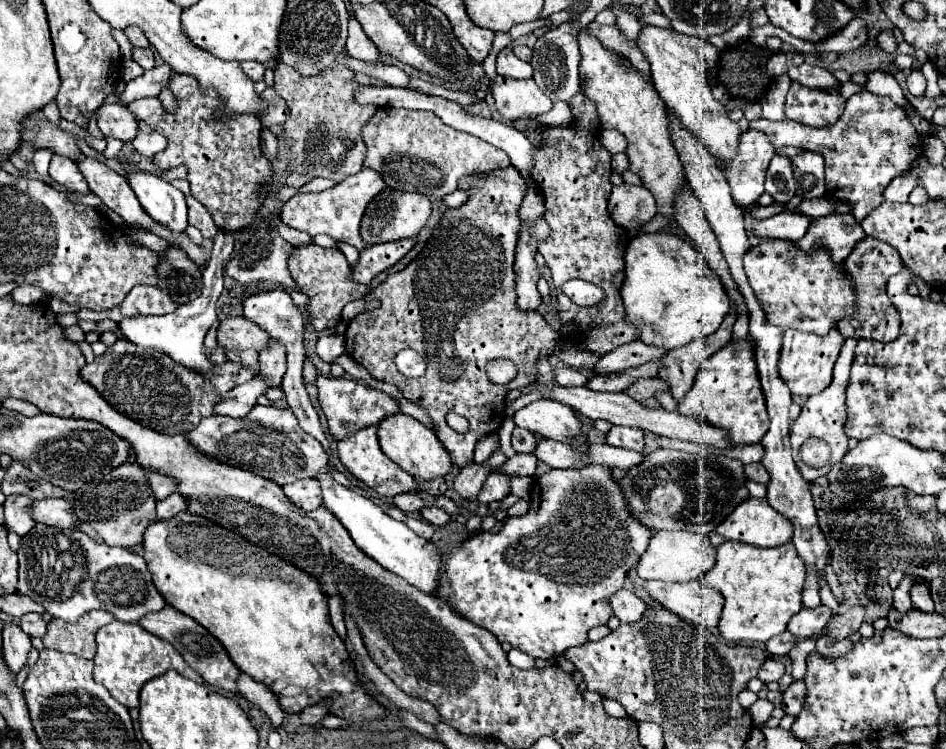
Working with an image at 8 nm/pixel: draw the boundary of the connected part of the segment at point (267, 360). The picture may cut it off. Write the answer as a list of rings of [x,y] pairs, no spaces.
[[[271,339],[269,349],[259,353],[259,373],[257,377],[267,381],[267,387],[279,387],[285,375],[285,347]]]

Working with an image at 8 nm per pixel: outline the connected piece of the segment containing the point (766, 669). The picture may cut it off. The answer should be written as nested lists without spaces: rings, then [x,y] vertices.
[[[767,659],[767,661],[761,665],[757,677],[759,677],[763,683],[769,683],[769,681],[779,681],[779,679],[783,677],[783,673],[785,673],[785,667],[783,667],[781,661],[777,661],[777,659]]]

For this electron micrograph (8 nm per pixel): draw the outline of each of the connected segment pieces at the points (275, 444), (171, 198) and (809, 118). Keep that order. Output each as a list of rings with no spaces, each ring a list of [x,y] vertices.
[[[253,407],[241,419],[211,415],[187,433],[187,437],[205,455],[221,463],[253,471],[279,485],[293,483],[301,477],[315,477],[315,473],[327,467],[325,449],[299,427],[291,409]]]
[[[137,167],[129,175],[129,185],[153,221],[167,225],[175,233],[183,233],[187,229],[187,205],[185,195],[179,189],[163,181],[159,175]]]
[[[791,83],[787,91],[787,103],[785,103],[785,115],[787,119],[811,125],[811,127],[823,127],[835,123],[843,115],[845,99],[841,97],[841,91],[823,91],[823,89],[809,89],[801,83]]]

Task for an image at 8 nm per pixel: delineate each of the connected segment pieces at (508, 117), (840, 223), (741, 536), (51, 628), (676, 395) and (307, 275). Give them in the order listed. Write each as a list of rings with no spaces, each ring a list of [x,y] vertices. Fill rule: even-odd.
[[[497,75],[491,81],[491,93],[497,105],[497,111],[505,121],[513,121],[519,117],[533,117],[547,113],[553,103],[549,97],[541,93],[533,79],[515,81],[511,77]]]
[[[833,213],[833,215],[811,221],[805,237],[799,239],[797,245],[807,251],[813,251],[817,247],[829,247],[833,261],[839,265],[841,261],[847,259],[851,249],[863,237],[865,235],[863,235],[861,223],[855,221],[855,217],[851,217],[851,213],[847,213],[847,215]]]
[[[749,497],[715,529],[721,537],[755,547],[779,547],[791,541],[791,521],[775,513],[765,499]]]
[[[91,611],[79,617],[75,623],[51,619],[47,623],[47,633],[43,637],[43,643],[47,649],[63,651],[63,653],[73,653],[81,655],[85,659],[93,659],[96,654],[95,633],[111,623],[115,617],[111,613],[103,611]]]
[[[731,307],[729,315],[713,335],[703,337],[699,341],[691,341],[689,345],[683,345],[679,349],[673,349],[661,359],[659,379],[663,379],[669,385],[669,393],[675,401],[681,401],[687,395],[705,357],[711,357],[727,341],[731,341],[733,323],[735,323],[735,309]]]
[[[313,243],[295,247],[291,251],[289,271],[291,271],[295,285],[301,289],[301,293],[305,293],[309,297],[307,317],[309,317],[309,325],[315,331],[333,329],[341,321],[343,305],[349,301],[361,299],[369,291],[367,285],[359,285],[359,283],[351,281],[351,267],[339,249],[323,249]]]

